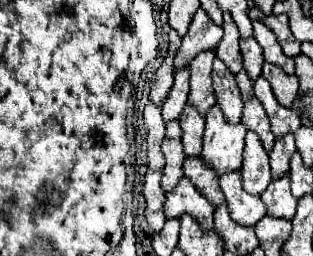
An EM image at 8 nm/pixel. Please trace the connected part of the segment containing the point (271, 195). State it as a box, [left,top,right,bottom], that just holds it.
[260,174,296,220]

